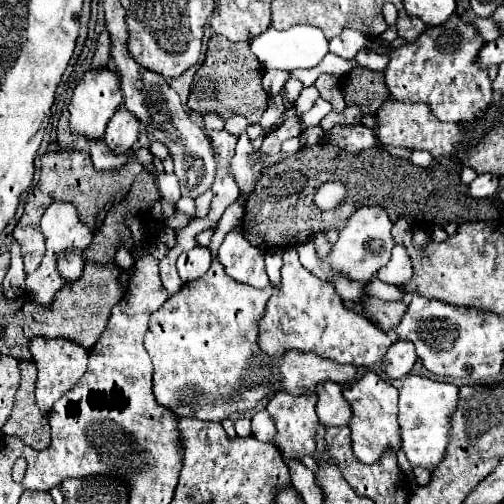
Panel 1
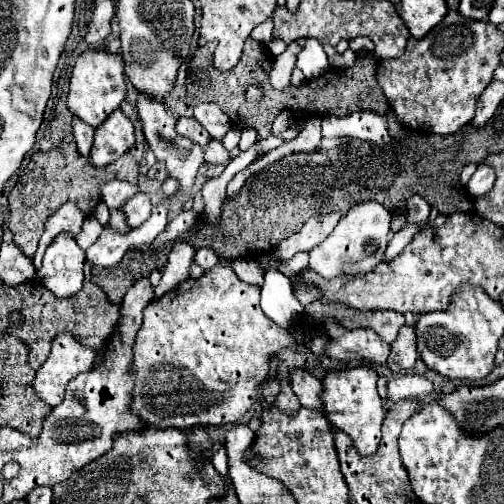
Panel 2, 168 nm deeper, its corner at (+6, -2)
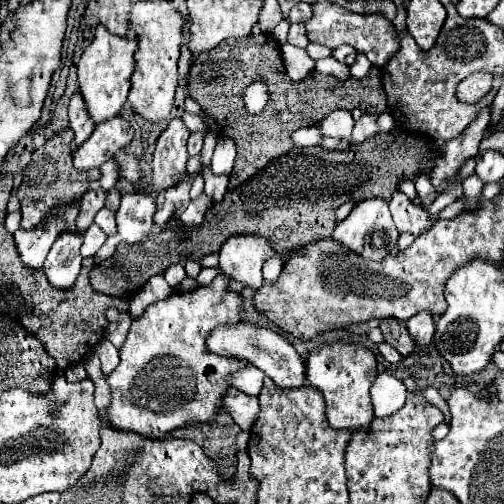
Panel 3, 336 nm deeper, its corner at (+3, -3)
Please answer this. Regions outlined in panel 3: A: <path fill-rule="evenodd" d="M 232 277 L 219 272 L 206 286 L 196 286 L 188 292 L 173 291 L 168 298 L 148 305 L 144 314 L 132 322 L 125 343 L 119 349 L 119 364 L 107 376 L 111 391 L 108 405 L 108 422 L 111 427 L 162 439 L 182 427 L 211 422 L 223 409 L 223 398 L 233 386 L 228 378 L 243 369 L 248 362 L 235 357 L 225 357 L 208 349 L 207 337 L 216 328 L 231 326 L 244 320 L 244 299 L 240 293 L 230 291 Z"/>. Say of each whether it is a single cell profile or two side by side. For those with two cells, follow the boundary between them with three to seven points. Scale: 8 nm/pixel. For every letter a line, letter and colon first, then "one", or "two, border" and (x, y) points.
A: one

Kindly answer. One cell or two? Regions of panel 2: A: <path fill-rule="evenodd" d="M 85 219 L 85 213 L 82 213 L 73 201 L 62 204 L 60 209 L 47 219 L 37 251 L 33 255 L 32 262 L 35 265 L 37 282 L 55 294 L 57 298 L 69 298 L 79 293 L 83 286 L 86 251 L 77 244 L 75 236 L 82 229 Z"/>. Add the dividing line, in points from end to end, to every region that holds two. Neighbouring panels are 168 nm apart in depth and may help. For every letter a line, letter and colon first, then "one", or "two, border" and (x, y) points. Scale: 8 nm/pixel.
A: two, border (74, 237), (68, 232), (59, 233), (45, 248), (40, 268), (36, 271)

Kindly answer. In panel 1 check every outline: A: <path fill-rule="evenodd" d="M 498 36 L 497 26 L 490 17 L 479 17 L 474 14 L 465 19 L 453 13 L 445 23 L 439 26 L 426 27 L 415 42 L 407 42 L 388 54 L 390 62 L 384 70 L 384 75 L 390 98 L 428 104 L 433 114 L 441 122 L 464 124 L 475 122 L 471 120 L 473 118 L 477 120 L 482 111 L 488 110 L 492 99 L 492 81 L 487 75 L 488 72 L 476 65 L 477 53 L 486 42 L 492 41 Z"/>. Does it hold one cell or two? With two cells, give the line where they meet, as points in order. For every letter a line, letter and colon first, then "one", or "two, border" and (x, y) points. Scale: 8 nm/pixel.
A: two, border (467, 19), (475, 30), (486, 41)

